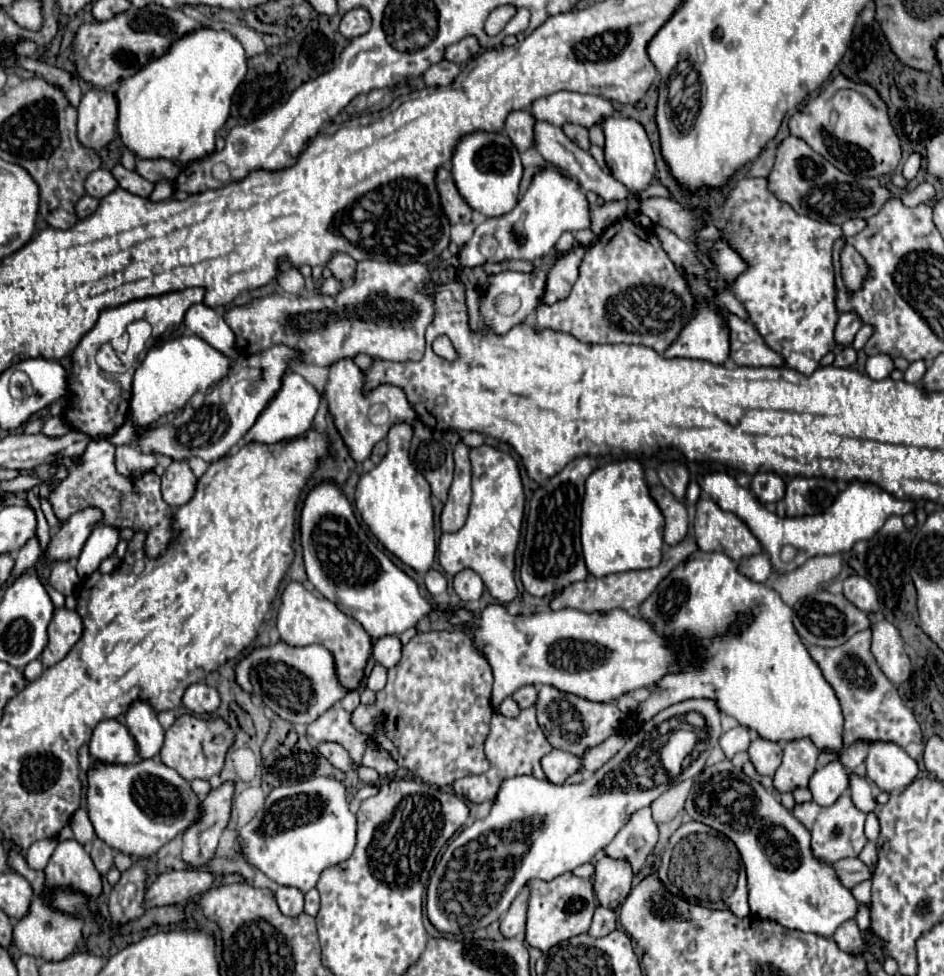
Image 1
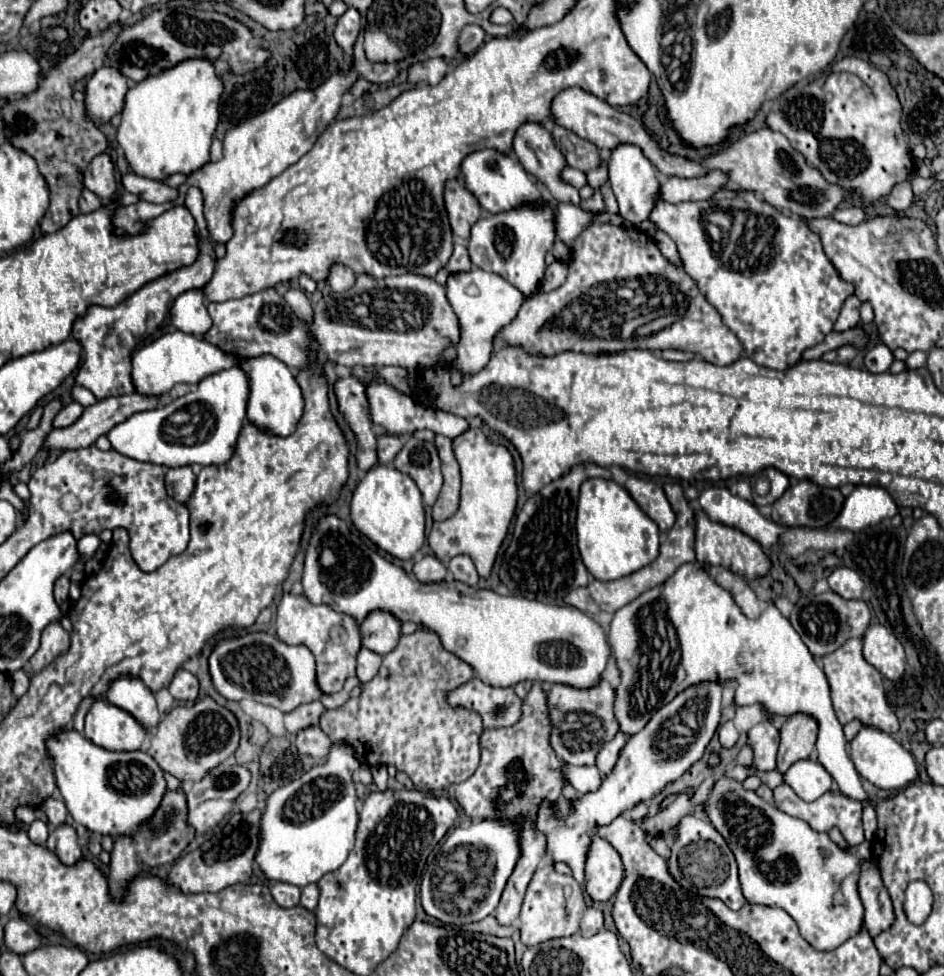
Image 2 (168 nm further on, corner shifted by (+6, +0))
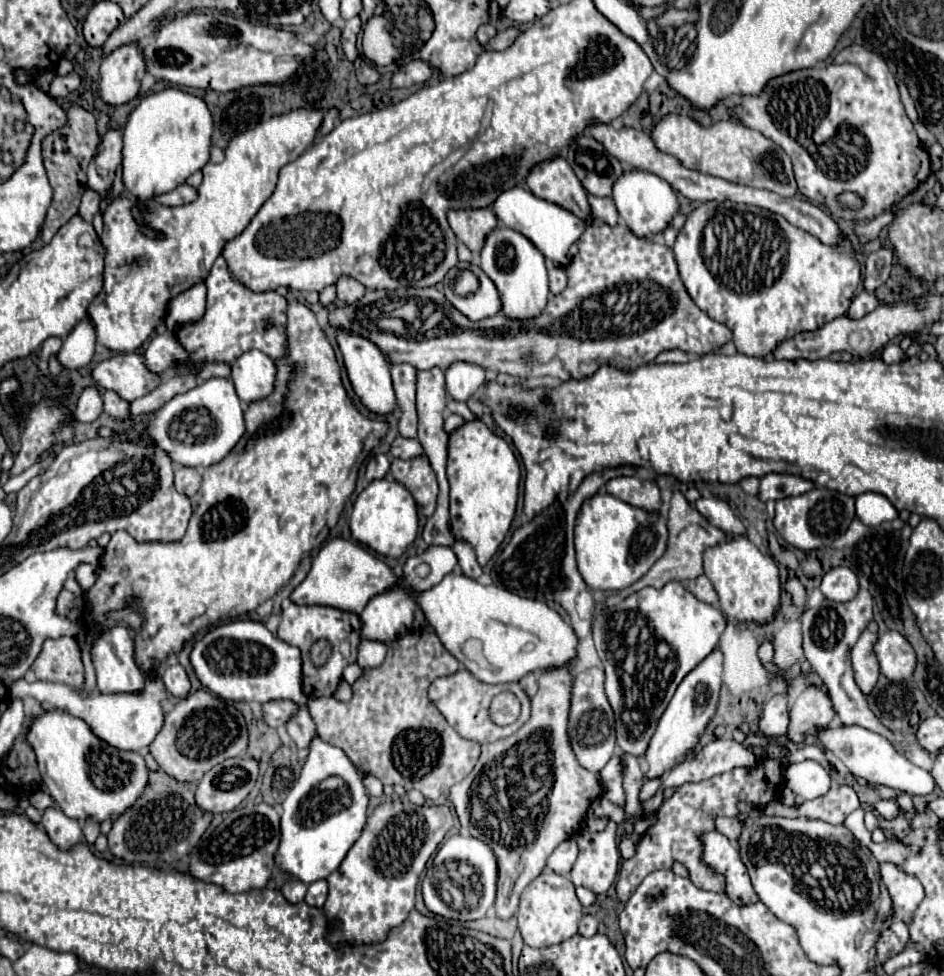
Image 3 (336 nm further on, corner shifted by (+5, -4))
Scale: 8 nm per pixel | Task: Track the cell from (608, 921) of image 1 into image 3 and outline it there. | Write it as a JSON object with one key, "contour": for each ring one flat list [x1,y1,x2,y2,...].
{"contour":[[584,915,580,921,580,927,578,927,578,933,584,937,592,937,598,933,598,925,600,925,600,921,594,915]]}

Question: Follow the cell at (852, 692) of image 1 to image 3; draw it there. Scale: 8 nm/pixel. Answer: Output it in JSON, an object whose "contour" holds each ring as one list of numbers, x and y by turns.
{"contour":[[872,619,870,625,860,635,858,643,852,649,852,665,854,665,854,679,862,693,870,693,878,681,878,661,874,655,874,641,878,639,878,625]]}

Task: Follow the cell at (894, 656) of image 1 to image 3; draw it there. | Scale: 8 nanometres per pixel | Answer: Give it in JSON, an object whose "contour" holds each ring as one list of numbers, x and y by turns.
{"contour":[[898,631,882,633,874,645,874,651,880,663,880,673,890,681,904,681,916,669,916,653,910,641]]}

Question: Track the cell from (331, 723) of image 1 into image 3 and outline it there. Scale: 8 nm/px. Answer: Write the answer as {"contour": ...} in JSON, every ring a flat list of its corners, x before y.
{"contour":[[268,701,262,705,262,713,264,713,264,721,270,727,278,727,284,725,288,721,288,717,296,711,296,703,294,701]]}

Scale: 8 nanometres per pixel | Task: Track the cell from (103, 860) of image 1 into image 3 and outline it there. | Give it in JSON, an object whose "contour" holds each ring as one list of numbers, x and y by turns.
{"contour":[[90,817,86,821,82,821,82,833,84,833,84,839,94,845,98,833,100,833,100,823,98,821,90,821]]}

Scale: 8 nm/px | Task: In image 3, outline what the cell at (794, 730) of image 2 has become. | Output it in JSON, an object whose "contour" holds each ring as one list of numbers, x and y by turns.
{"contour":[[808,685,806,691,796,699,790,709,790,727,788,737,794,743,800,743,804,735,812,733,816,727,830,725,834,721,834,705,824,687]]}

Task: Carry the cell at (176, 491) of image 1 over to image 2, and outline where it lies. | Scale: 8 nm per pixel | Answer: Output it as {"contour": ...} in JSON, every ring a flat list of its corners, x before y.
{"contour":[[191,467,167,469,165,485,167,485,169,497,173,497,177,503,185,503,195,489,195,475,193,475]]}

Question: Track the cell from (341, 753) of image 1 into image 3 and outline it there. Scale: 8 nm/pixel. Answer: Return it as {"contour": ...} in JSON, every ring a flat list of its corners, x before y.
{"contour":[[304,705,298,707,298,713,294,713,294,717,290,717,290,721,286,721,286,729,288,729,288,735,292,737,292,741,298,745,298,749,306,749,308,743,312,741,312,737,316,735,314,721]]}

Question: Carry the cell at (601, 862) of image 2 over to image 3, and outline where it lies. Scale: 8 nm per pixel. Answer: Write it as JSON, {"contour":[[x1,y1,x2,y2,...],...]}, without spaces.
{"contour":[[608,821,606,829,600,833,581,830,574,835,579,848,578,858,570,871,574,885,586,887,596,895,610,889,610,885,616,881,620,861,616,831,616,823]]}

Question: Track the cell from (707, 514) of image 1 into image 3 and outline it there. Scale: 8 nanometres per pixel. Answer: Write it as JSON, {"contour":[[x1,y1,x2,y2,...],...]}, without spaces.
{"contour":[[734,537,722,545,706,549,704,573,710,577,720,599,720,609,726,613,728,621,766,625,776,617,780,609,778,567,770,555,762,555,748,539]]}

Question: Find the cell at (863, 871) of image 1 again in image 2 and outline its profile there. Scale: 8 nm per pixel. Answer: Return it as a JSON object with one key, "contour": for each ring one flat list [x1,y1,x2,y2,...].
{"contour":[[873,859,861,861,859,893,865,907,865,927,869,929,869,933,877,935,889,929,889,925,893,923,893,907]]}

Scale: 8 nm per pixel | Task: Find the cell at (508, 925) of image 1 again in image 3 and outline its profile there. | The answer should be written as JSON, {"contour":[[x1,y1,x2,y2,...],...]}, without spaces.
{"contour":[[570,661,570,665,562,665,562,669,546,669,546,673,540,673,540,689,532,697,530,719,514,735,484,745,482,755,470,775,450,789,450,801,458,813,462,831,480,841,486,841,486,845,494,849,494,857,498,857,498,889,494,909,500,919,510,919,516,913,528,883,532,883,544,871,546,859,552,855,552,851,582,829,580,825,590,801,602,795,600,773,590,773,578,765,566,737,572,669,574,661]]}

